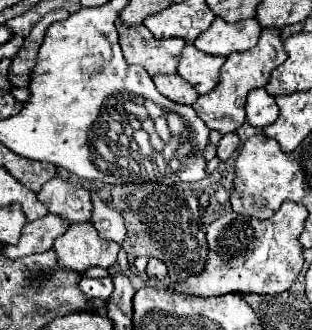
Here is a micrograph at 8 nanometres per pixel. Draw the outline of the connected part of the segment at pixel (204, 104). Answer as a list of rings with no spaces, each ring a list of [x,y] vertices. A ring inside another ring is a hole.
[[[263,29],[259,43],[253,49],[243,51],[243,53],[231,53],[227,57],[225,65],[221,67],[219,83],[215,85],[215,89],[209,91],[207,95],[201,95],[191,107],[195,109],[195,113],[205,121],[205,125],[211,131],[219,131],[221,135],[235,133],[245,123],[247,93],[253,89],[265,87],[269,83],[271,71],[275,67],[279,67],[285,59],[287,59],[287,55],[283,51],[283,41],[279,37],[279,29]]]

